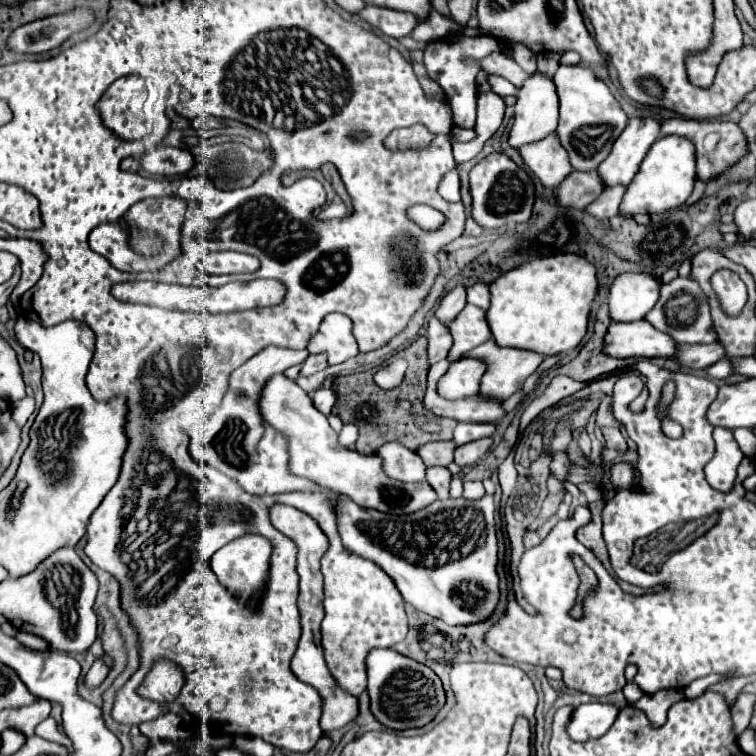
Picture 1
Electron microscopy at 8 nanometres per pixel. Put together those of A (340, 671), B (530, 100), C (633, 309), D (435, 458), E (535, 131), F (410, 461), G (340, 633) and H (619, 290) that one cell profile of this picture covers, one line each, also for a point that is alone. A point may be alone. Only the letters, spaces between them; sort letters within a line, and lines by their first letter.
A G
B E
C H
D
F

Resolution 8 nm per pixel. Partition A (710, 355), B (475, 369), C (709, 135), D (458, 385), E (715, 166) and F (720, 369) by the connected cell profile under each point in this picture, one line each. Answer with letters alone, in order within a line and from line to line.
A
B D
C E
F

